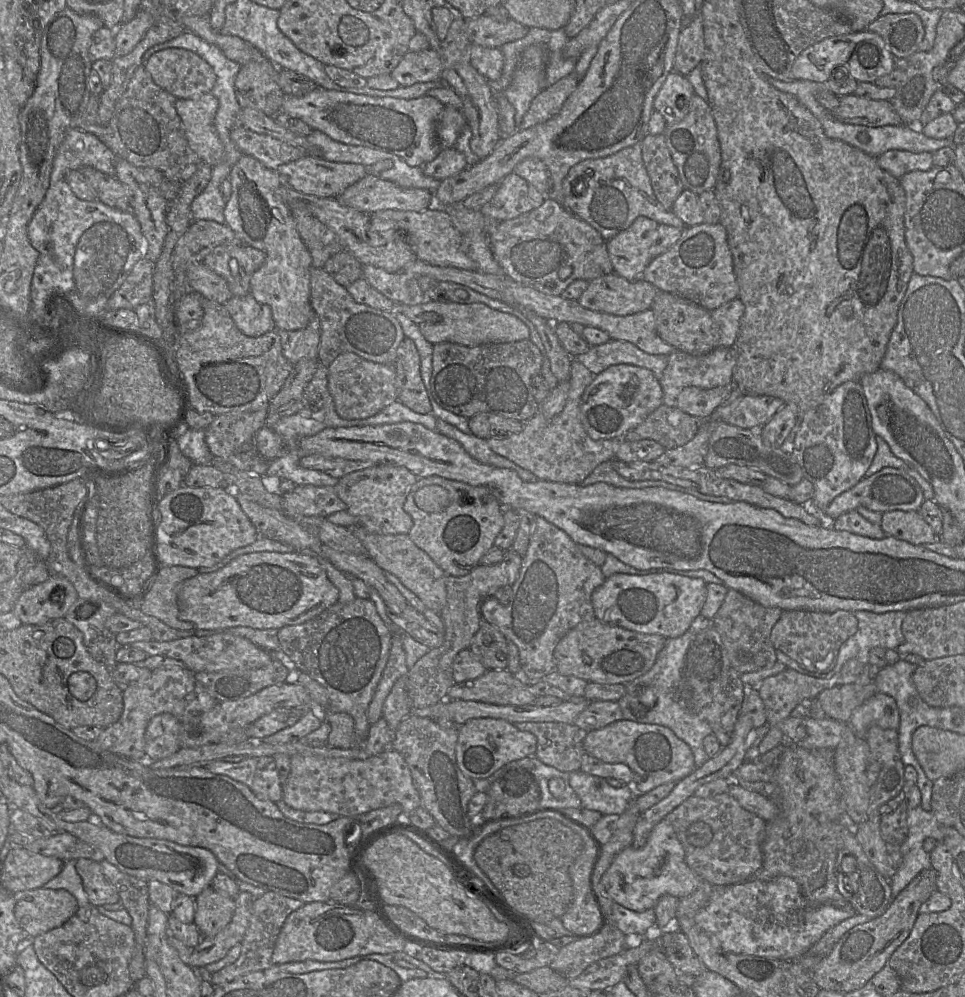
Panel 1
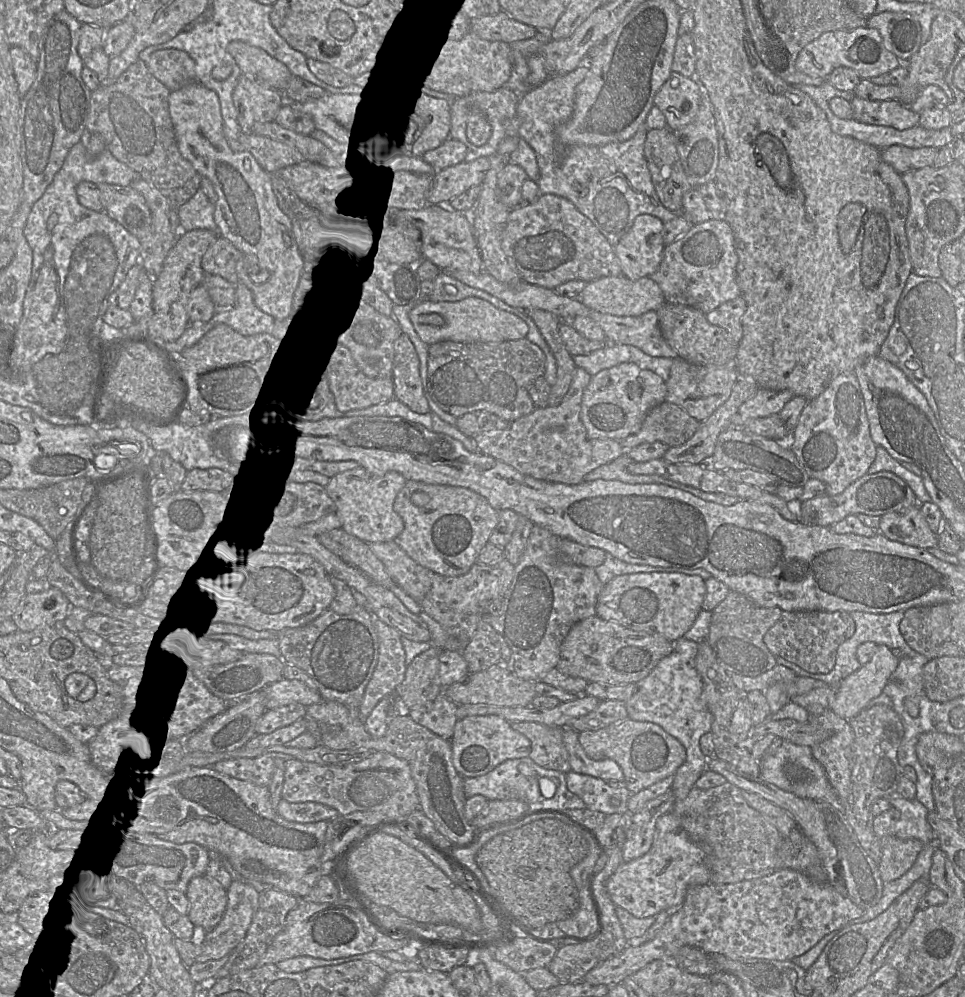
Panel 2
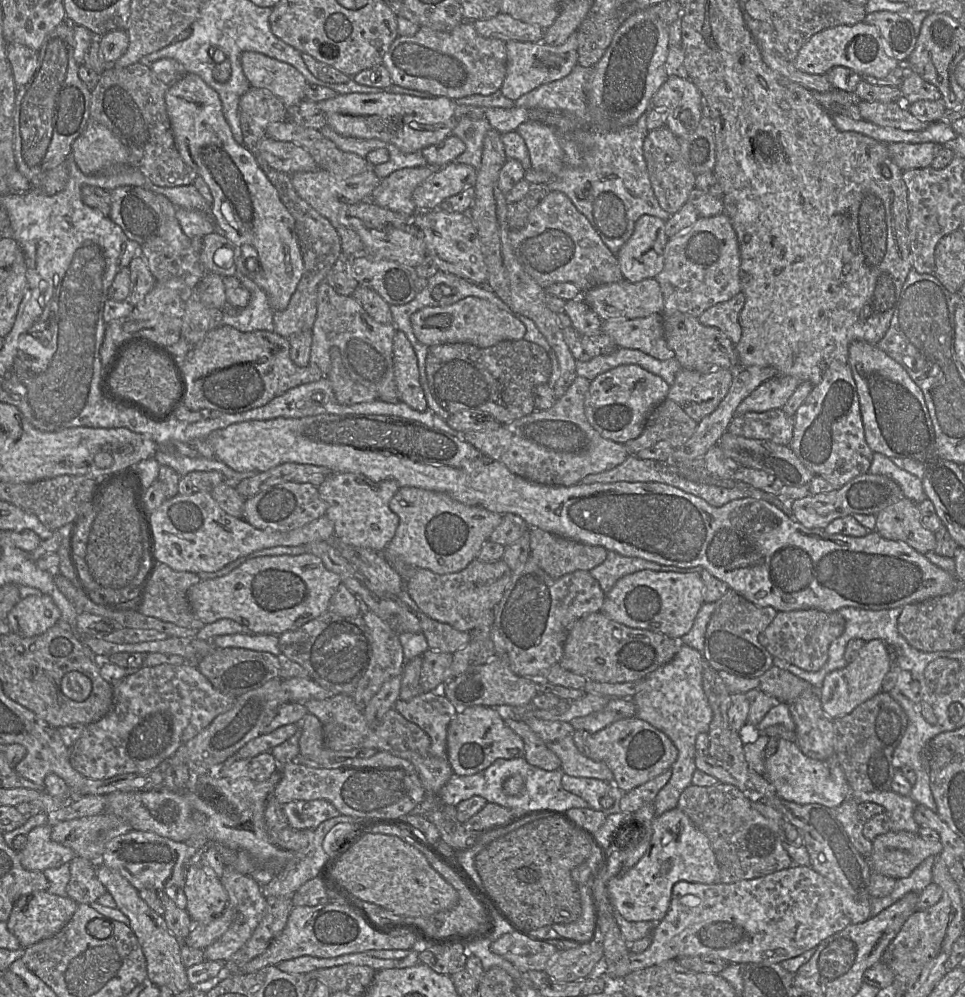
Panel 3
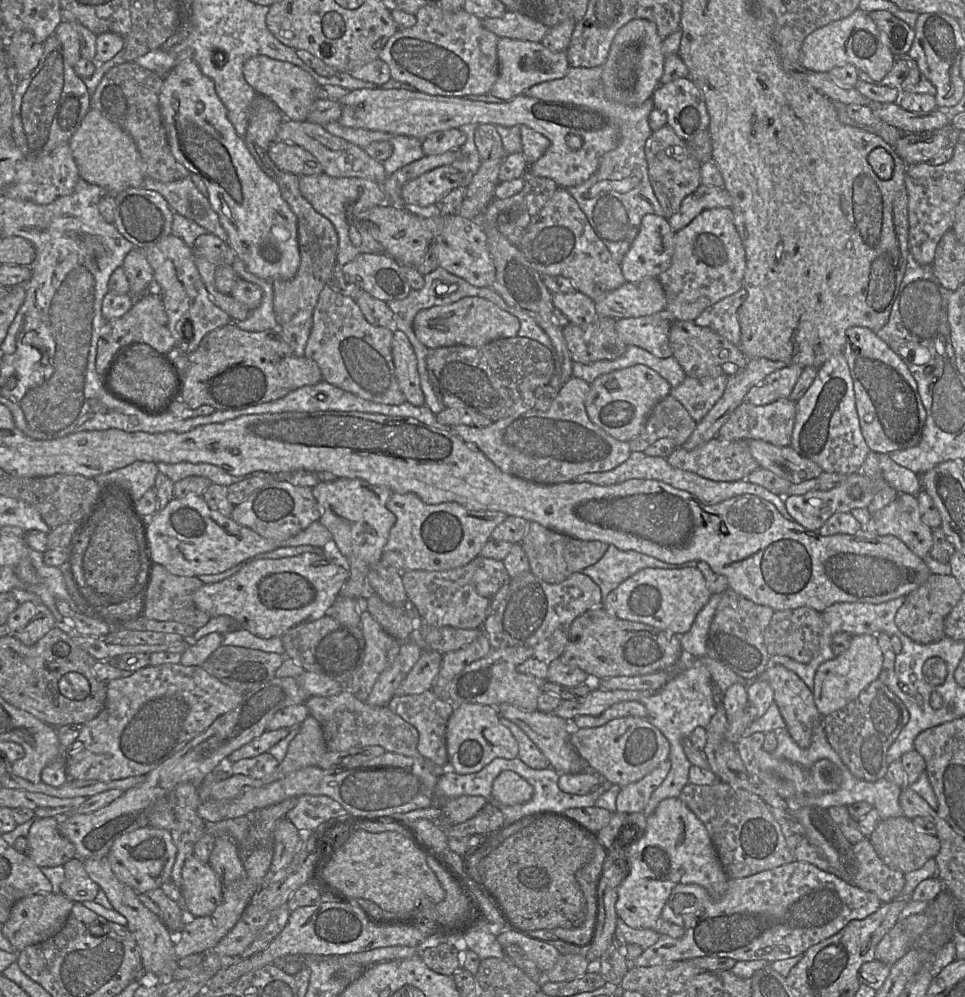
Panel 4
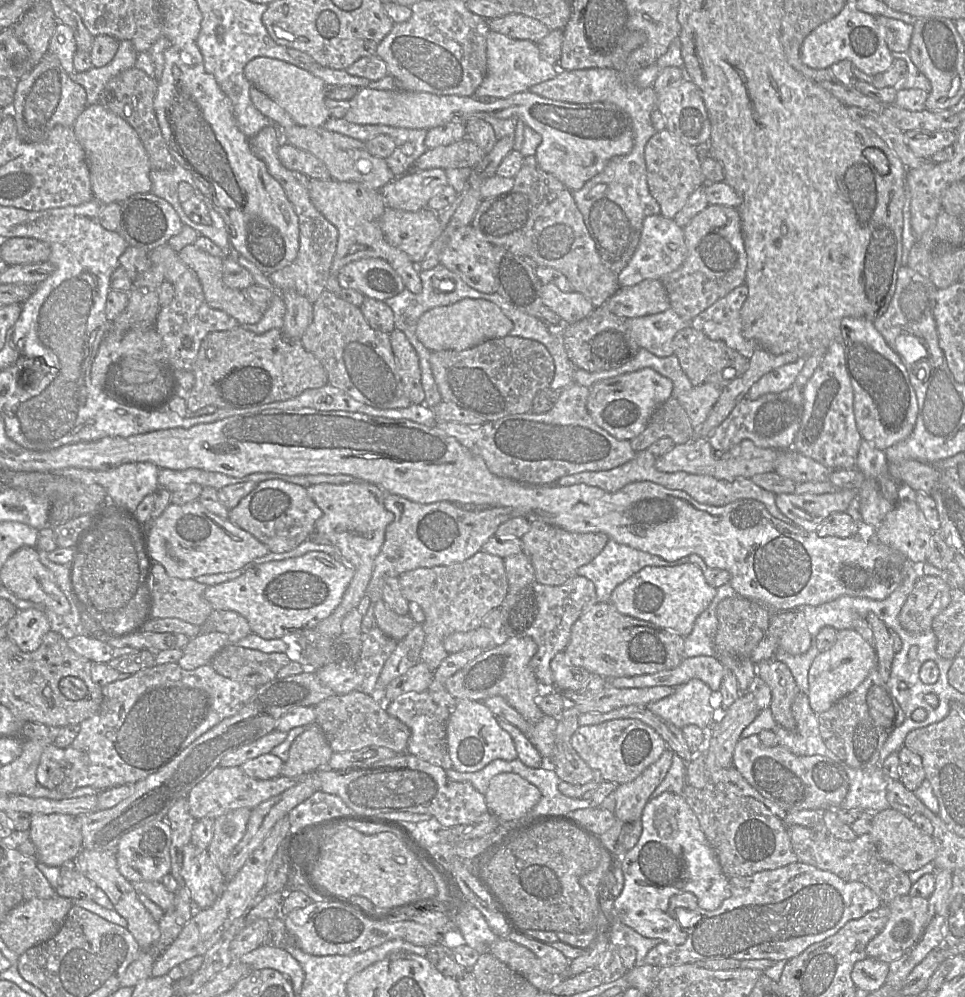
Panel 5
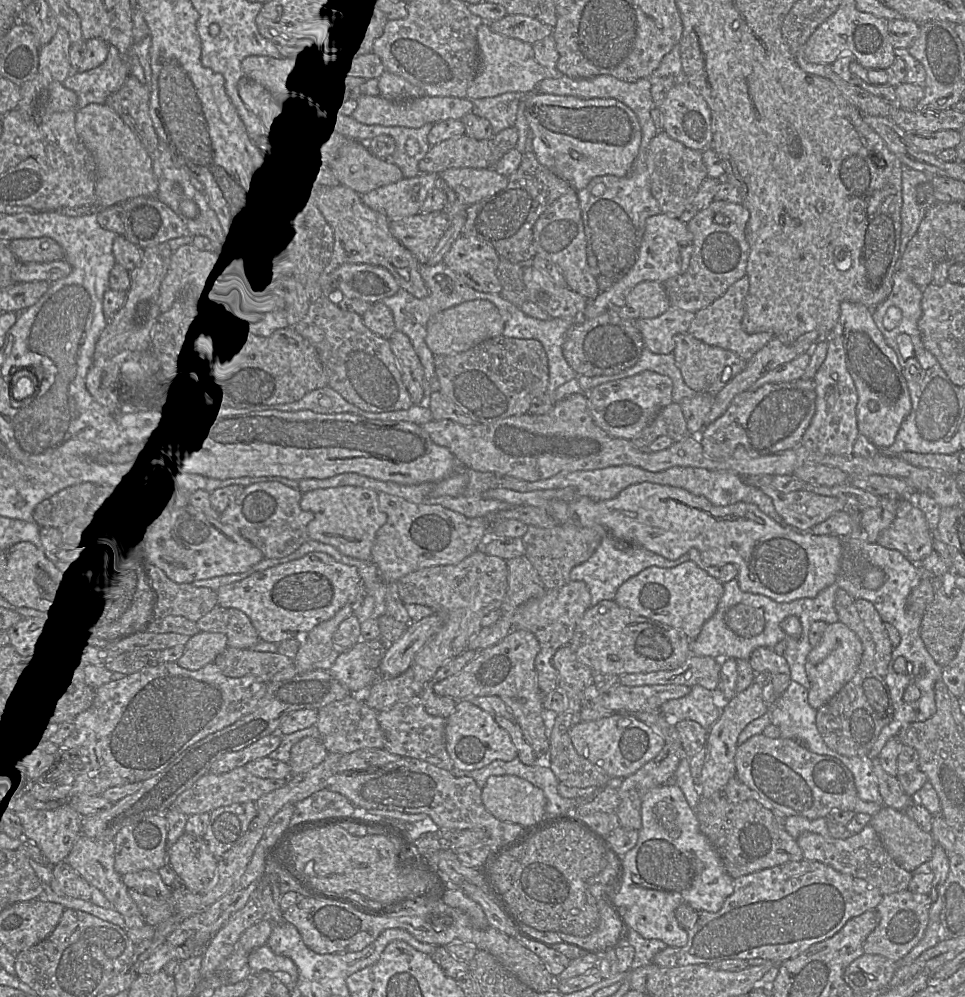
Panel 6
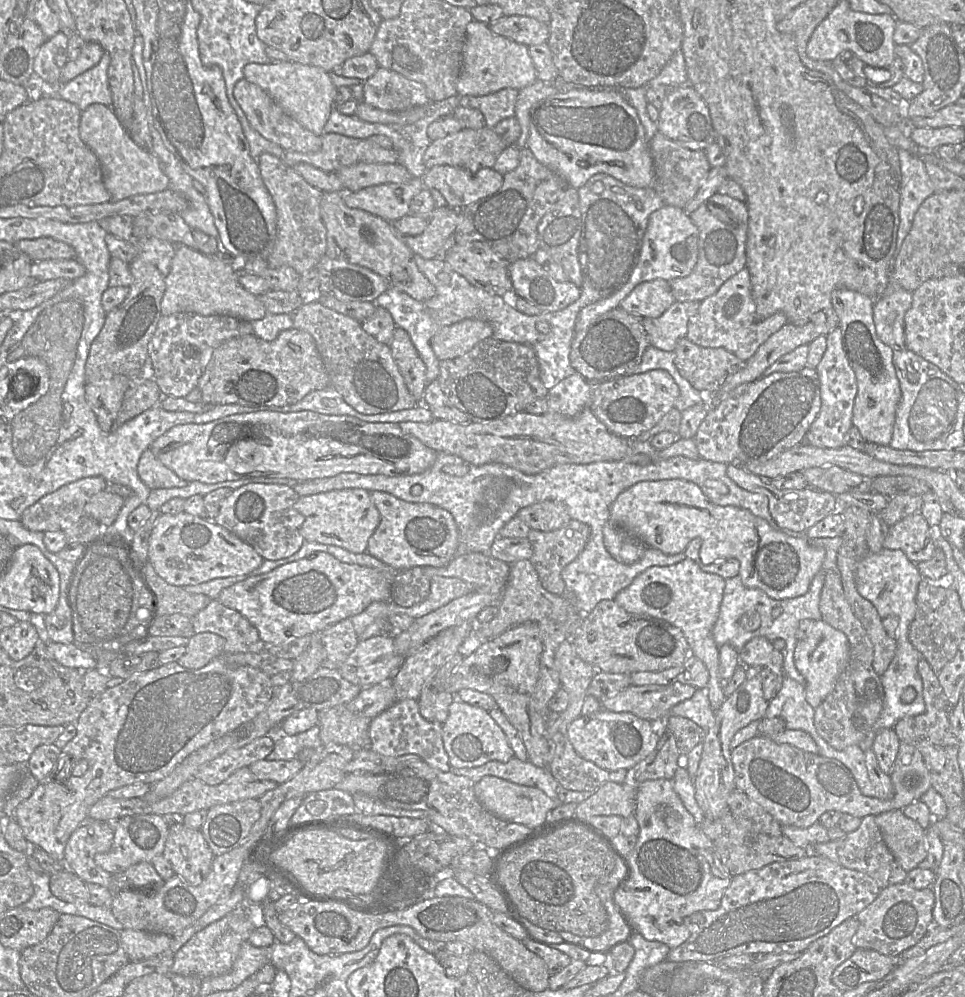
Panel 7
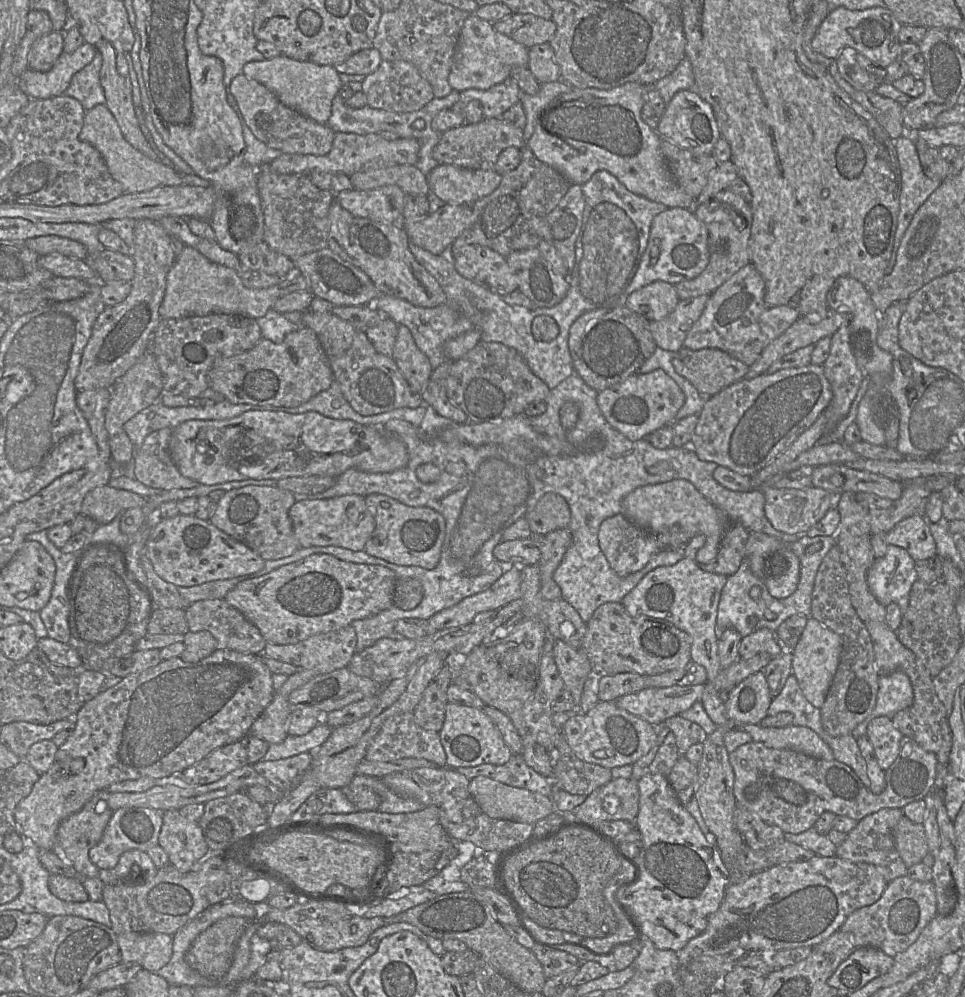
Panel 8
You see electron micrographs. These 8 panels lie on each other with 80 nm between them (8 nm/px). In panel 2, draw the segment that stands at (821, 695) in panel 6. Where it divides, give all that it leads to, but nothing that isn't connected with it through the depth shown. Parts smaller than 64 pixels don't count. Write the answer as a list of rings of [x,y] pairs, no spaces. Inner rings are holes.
[[[877,645],[870,661],[835,686],[836,694],[831,711],[843,719],[855,717],[868,707],[872,699],[883,693],[899,660],[887,646]]]

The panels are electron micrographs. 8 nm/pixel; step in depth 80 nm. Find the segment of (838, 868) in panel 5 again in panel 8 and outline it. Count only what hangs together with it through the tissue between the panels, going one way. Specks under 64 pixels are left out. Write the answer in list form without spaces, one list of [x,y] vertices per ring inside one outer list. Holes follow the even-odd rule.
[[[887,808],[872,813],[862,820],[847,834],[846,839],[836,846],[838,858],[851,862],[863,862],[874,865],[888,882],[906,876],[908,871],[901,859],[893,839],[893,830],[904,816],[899,808]]]

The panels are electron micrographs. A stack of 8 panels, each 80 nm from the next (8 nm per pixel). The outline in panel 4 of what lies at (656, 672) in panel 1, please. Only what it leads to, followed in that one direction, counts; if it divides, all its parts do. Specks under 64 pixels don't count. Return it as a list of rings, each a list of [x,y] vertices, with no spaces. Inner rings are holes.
[[[684,656],[681,666],[671,679],[658,691],[641,699],[647,710],[648,721],[658,728],[670,744],[670,770],[661,785],[652,793],[645,809],[646,816],[651,815],[659,803],[666,798],[678,798],[682,789],[689,783],[691,763],[683,750],[683,740],[689,738],[697,727],[705,728],[716,712],[717,697],[711,676],[700,659]]]

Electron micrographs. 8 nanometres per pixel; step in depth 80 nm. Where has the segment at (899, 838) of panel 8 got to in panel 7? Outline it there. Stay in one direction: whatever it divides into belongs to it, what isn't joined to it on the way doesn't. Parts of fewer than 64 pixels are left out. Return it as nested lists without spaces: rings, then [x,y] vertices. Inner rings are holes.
[[[891,810],[875,816],[883,840],[898,864],[909,872],[927,858],[926,830],[913,819],[908,818],[902,810]]]

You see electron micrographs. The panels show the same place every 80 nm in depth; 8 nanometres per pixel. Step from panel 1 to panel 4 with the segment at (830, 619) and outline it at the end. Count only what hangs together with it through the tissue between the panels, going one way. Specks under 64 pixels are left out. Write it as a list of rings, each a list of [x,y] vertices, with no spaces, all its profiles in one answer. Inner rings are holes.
[[[800,607],[794,610],[775,611],[764,631],[768,654],[770,656],[786,656],[803,664],[809,663],[819,653],[823,627],[822,615],[814,609]]]

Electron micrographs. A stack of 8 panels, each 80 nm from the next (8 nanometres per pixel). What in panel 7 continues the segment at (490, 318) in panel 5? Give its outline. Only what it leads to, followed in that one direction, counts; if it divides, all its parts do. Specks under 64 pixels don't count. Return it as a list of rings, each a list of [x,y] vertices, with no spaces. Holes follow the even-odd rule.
[[[465,319],[441,328],[430,343],[440,361],[451,360],[469,352],[480,341],[492,335],[491,324],[478,319]]]

